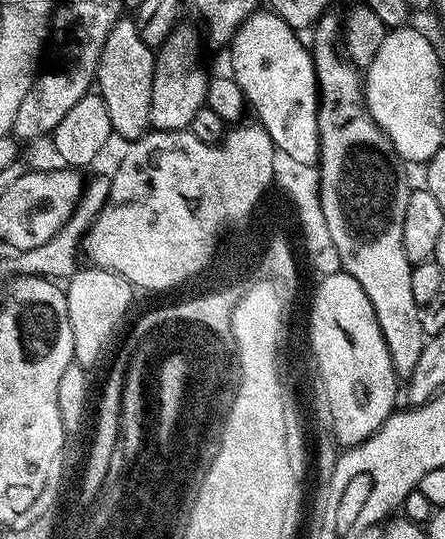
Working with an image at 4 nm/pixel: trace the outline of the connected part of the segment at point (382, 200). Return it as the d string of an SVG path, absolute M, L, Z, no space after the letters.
M319 21L314 24L312 54L315 76L318 79L318 123L319 123L319 195L323 205L328 233L331 234L333 254L338 254L341 270L360 281L360 289L368 293L380 333L388 345L394 373L409 377L424 353L428 336L420 329L420 304L412 294L412 273L408 253L404 253L404 209L408 209L408 197L412 184L402 172L403 164L394 151L388 135L378 127L363 102L363 76L359 68L340 54L340 27L334 23Z

